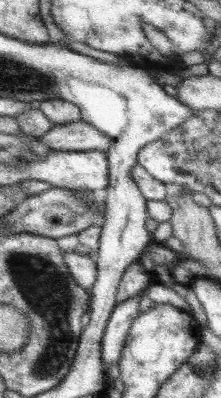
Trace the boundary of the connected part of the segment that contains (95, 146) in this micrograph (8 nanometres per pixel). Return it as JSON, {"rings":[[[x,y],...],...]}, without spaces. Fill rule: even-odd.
{"rings":[[[84,119],[66,125],[55,124],[52,130],[37,140],[45,143],[52,150],[60,151],[98,150],[108,153],[111,146],[108,135],[98,131]]]}

